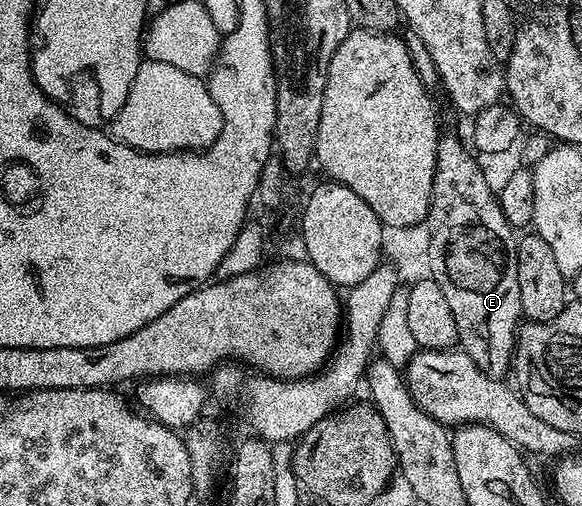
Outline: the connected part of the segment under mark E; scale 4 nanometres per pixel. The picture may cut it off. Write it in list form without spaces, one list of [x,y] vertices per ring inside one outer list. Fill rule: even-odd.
[[[444,134],[440,138],[431,204],[425,220],[429,237],[425,263],[431,266],[430,278],[441,285],[441,293],[445,293],[449,309],[453,309],[453,321],[457,321],[459,334],[458,346],[485,374],[503,377],[513,367],[515,341],[523,314],[521,289],[517,285],[517,235],[509,221],[505,221],[505,213],[501,213],[496,188],[491,188],[486,173],[474,158],[479,160],[469,150],[468,144],[463,144],[457,136]]]

